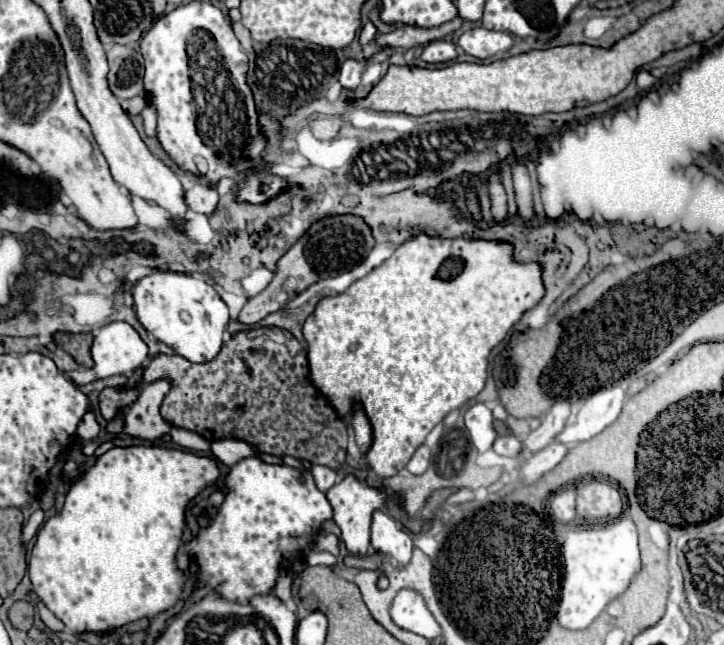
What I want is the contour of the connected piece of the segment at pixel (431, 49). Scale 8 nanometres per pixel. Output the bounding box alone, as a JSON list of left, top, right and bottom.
[421,40,457,64]

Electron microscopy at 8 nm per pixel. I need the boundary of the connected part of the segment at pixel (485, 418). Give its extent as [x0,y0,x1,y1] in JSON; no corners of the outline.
[465,404,497,452]

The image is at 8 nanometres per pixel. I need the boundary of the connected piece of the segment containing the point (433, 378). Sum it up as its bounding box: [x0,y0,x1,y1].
[303,232,543,478]

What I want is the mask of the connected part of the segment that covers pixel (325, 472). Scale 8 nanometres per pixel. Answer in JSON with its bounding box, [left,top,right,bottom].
[309,465,337,492]

